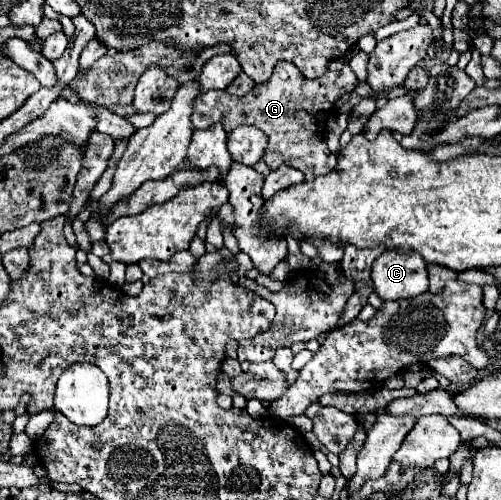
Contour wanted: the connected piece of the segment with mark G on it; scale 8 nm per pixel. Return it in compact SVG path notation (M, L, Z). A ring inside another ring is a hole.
M279 61L267 83L255 85L241 97L227 91L209 91L205 95L199 95L197 103L193 103L193 127L205 129L215 121L221 123L229 133L240 125L255 125L269 139L263 155L263 161L269 169L289 165L303 171L305 181L313 181L315 177L333 171L337 165L337 157L327 149L323 137L325 121L327 115L331 115L335 109L335 101L345 93L355 91L355 85L357 77L347 63L337 73L327 69L325 75L307 79L293 63Z

